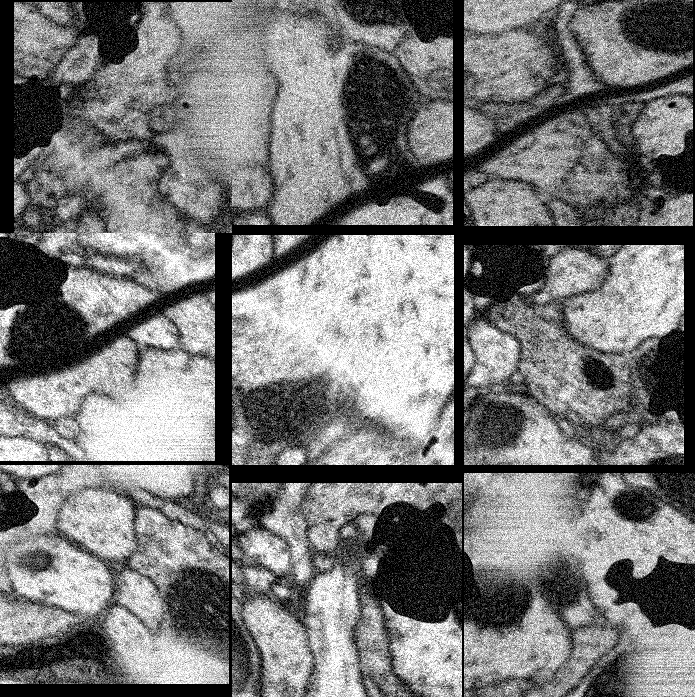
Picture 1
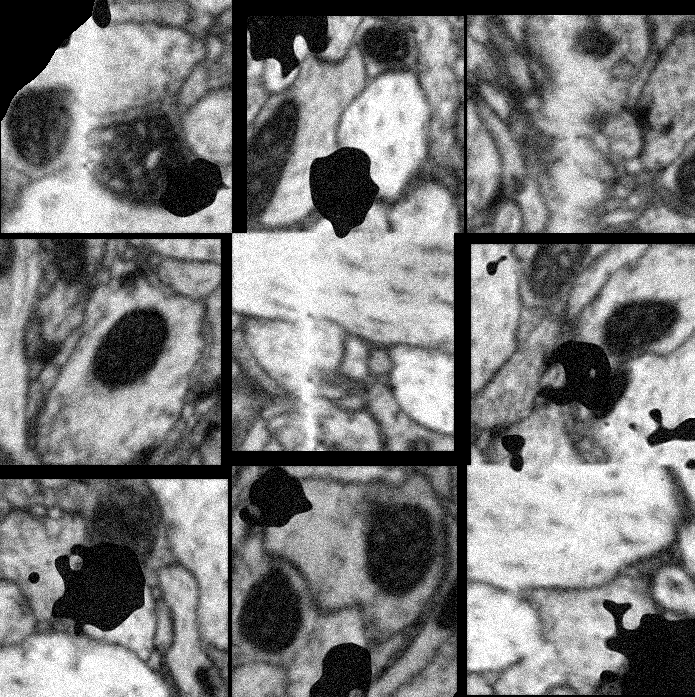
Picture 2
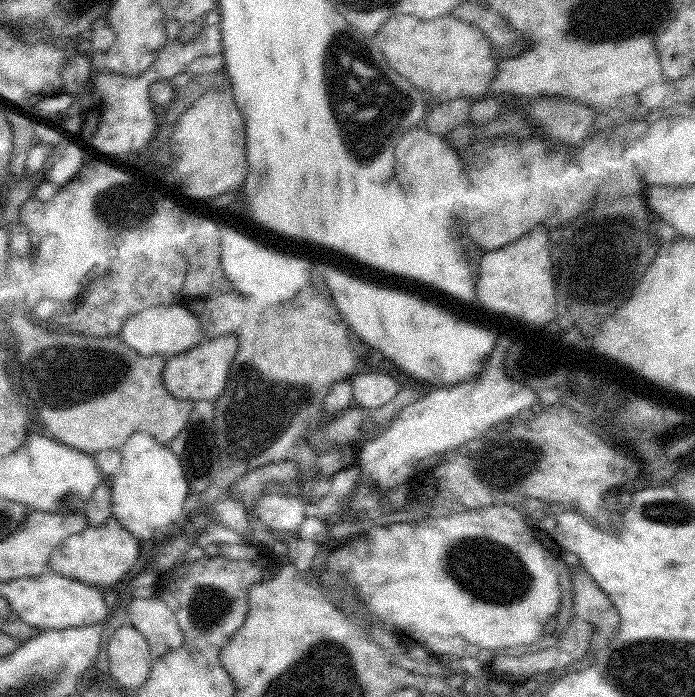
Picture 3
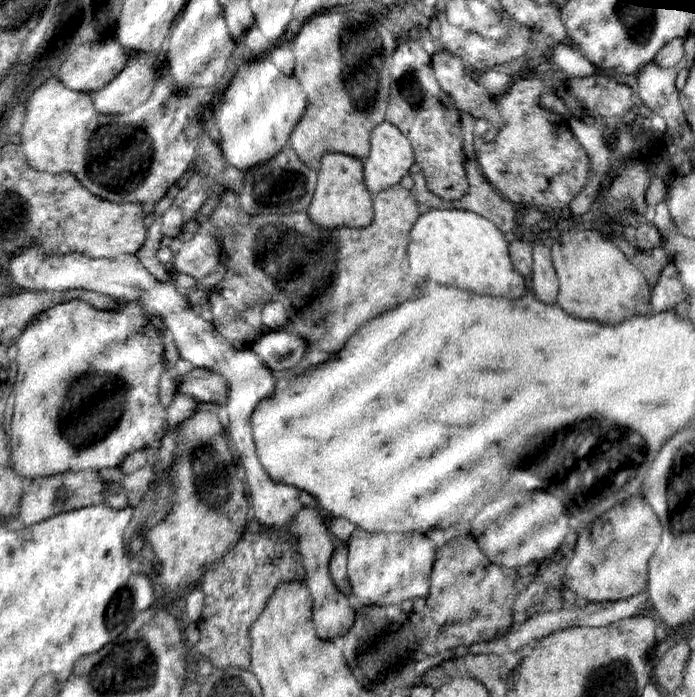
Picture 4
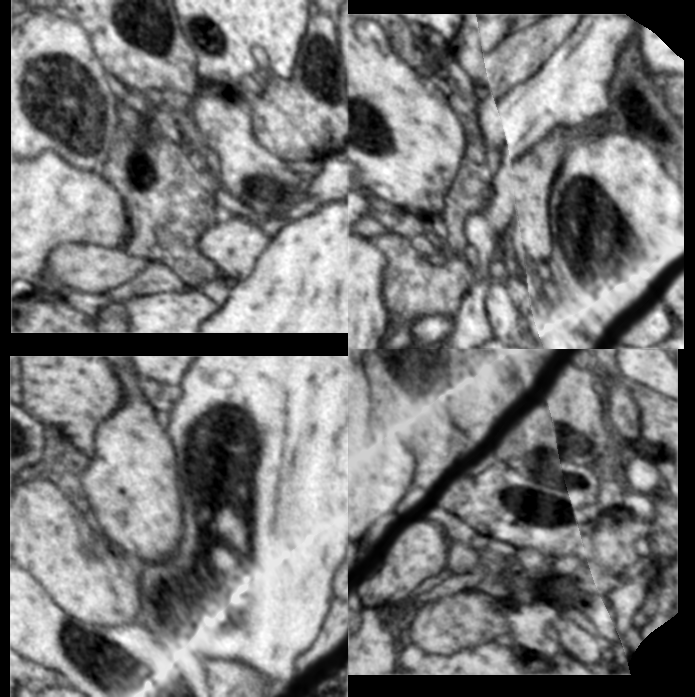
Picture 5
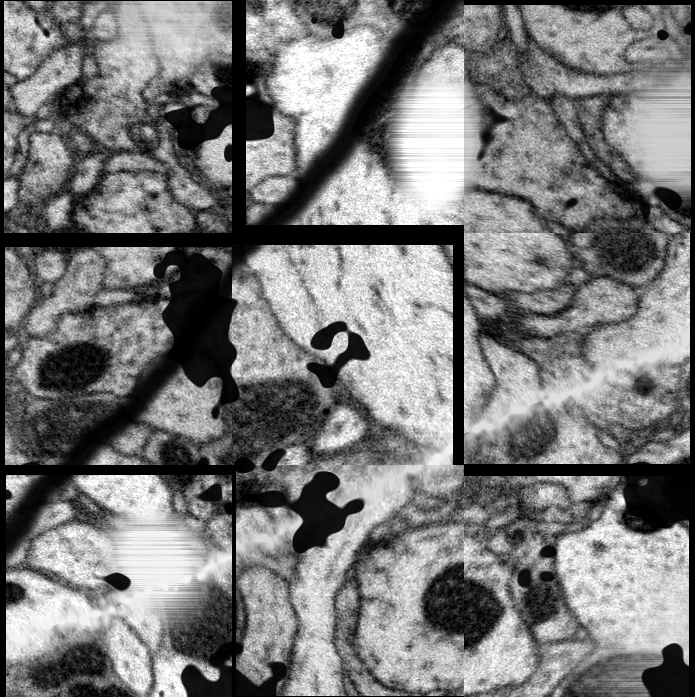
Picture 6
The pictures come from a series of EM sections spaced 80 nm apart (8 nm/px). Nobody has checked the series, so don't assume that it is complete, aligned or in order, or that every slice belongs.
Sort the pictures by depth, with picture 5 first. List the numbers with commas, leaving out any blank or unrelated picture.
5, 1, 6, 4, 2, 3

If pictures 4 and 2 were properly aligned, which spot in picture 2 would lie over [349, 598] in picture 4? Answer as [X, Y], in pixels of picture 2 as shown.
[159, 595]

